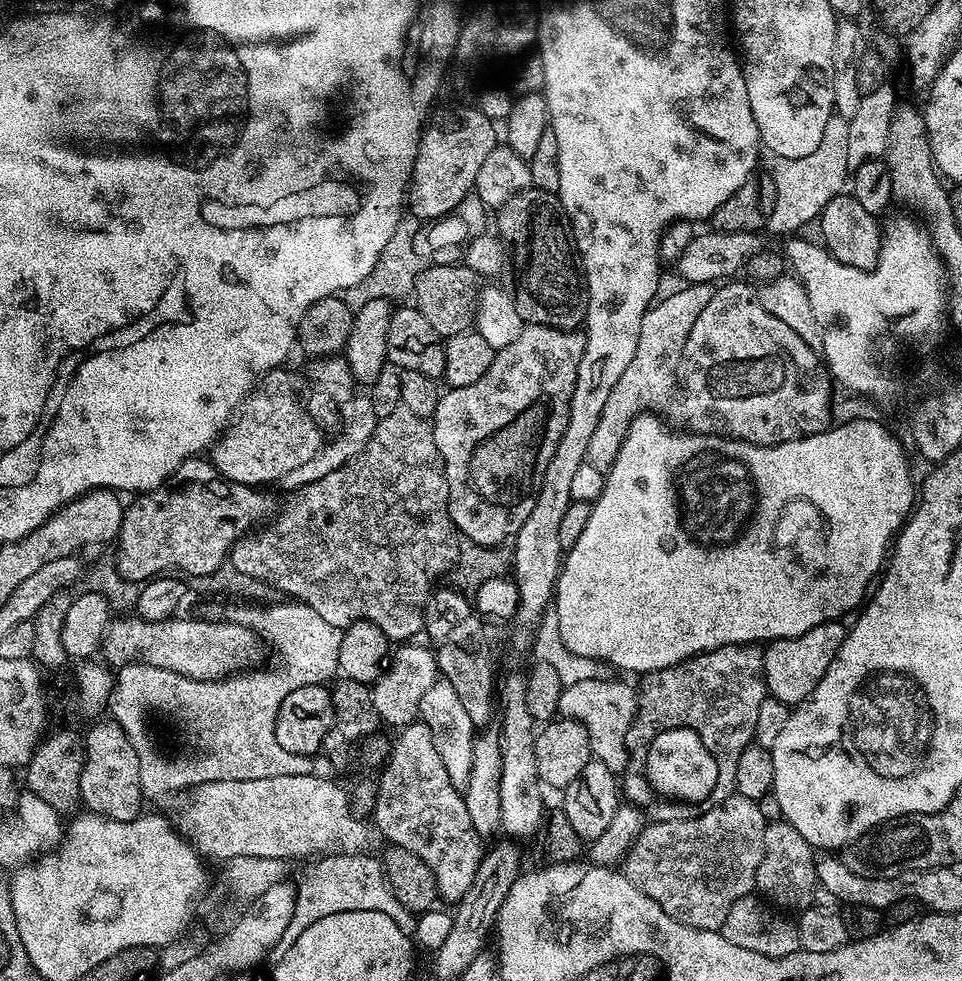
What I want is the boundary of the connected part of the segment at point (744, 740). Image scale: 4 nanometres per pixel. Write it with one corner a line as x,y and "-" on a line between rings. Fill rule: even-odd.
731,644
730,646
722,646
713,652
706,652
703,656
693,656
690,660
684,660
680,664
670,666
666,670
658,670
657,672
649,672
643,677
644,680
638,684
638,703
636,705
636,720
632,723
632,729
628,732
627,746
628,746
628,767
622,773
622,792
631,803
635,804
637,808
643,810
653,821
659,822
661,820
678,820
681,821
691,815
690,804
668,804
666,798
662,798
662,794
656,792
656,788
650,782
650,772
648,766
664,766
668,762
666,756
674,756
674,760
680,760
674,768
668,768
668,774
684,774
684,778
688,776
688,786
708,784
708,800
706,796
706,804
708,808
718,806
727,798
736,792
736,775
738,774
738,758
742,758
742,750
753,743
756,734
756,723
758,722
758,706
762,706
762,702
768,696
768,687
764,681
764,648
755,644
-
686,738
686,744
690,744
694,750
702,750
702,752
682,752
684,744
680,744
680,740

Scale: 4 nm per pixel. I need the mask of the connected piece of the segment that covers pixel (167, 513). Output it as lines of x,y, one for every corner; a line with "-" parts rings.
215,479
196,480
181,488
165,486
137,495
133,499
136,501
125,507
120,535
114,541
116,571
127,580
139,582
173,570
188,578
212,574
229,559
237,540
273,519
278,503
268,493
271,491

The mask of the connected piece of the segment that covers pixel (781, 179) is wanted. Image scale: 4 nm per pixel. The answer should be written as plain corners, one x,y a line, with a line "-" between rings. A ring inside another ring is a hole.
830,126
826,134
822,134
822,142
814,154
806,154
806,158
777,159
776,165
770,168
770,175
774,182
774,210
770,210
767,222
769,229
780,224
783,208
792,208
792,212
802,219
808,220
819,217
826,202
830,198
841,195
850,180
850,169
847,164
847,147
849,145
849,131
846,126

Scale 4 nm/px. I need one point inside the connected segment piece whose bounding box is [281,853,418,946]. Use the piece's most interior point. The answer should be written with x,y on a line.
336,883

